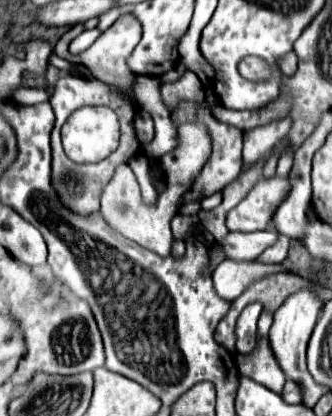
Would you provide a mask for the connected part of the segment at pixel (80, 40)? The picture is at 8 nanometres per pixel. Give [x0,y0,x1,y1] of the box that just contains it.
[71,29,101,53]

